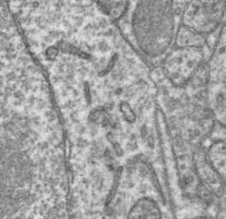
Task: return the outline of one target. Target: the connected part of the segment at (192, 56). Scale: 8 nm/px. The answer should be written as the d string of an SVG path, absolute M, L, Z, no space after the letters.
M175 48L162 65L174 85L181 86L192 76L199 64L209 61L209 52L204 48Z

